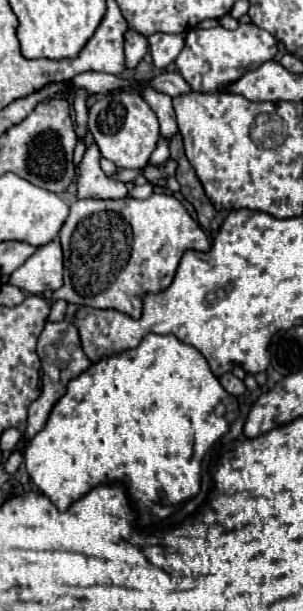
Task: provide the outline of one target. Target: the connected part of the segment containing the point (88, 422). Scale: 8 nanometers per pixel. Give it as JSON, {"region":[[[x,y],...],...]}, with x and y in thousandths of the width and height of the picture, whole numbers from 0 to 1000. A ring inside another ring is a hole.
{"region":[[[482,548],[469,555],[469,561],[449,571],[416,571],[396,574],[383,581],[363,581],[350,588],[330,588],[323,594],[310,594],[297,604],[284,604],[271,614],[231,620],[231,627],[218,630],[218,643],[191,653],[191,660],[172,666],[165,682],[145,696],[145,702],[112,712],[112,718],[99,718],[86,738],[79,738],[79,755],[86,755],[86,768],[112,787],[112,794],[125,797],[132,807],[145,807],[198,836],[218,836],[224,827],[251,817],[264,817],[271,810],[284,810],[304,797],[330,794],[330,791],[376,791],[376,787],[409,787],[422,797],[422,810],[436,813],[442,830],[462,840],[462,859],[495,859],[502,853],[528,853],[548,849],[561,843],[561,830],[587,830],[607,820],[647,813],[647,807],[660,804],[660,768],[667,768],[667,751],[686,741],[686,735],[739,712],[752,709],[759,696],[772,692],[772,650],[759,643],[739,640],[739,633],[726,630],[719,617],[693,607],[680,588],[627,565],[587,558],[574,548]],[[719,663],[746,666],[739,679],[713,679],[706,669]]]}

